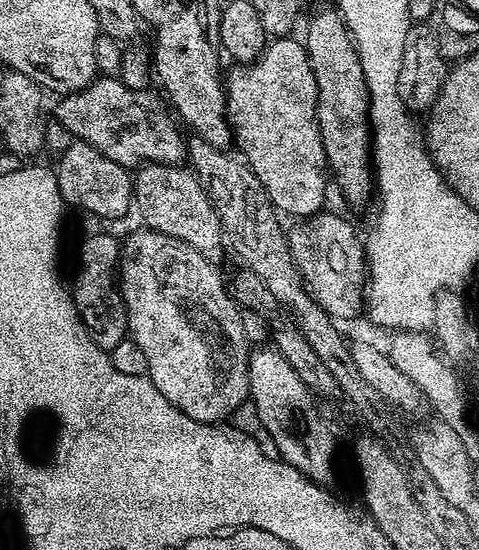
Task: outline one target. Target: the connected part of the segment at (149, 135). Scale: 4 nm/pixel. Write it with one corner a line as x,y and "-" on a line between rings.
100,76
81,85
73,94
63,95
56,106
56,118
72,133
73,139
98,148
98,152
102,152
102,156
110,156
110,160
114,160
122,167
139,168
149,162
163,162
166,166
183,163
186,158
185,135
180,135
180,130
176,127
177,119
170,113
169,107
162,101
161,95
152,93
151,89
126,88
116,76

